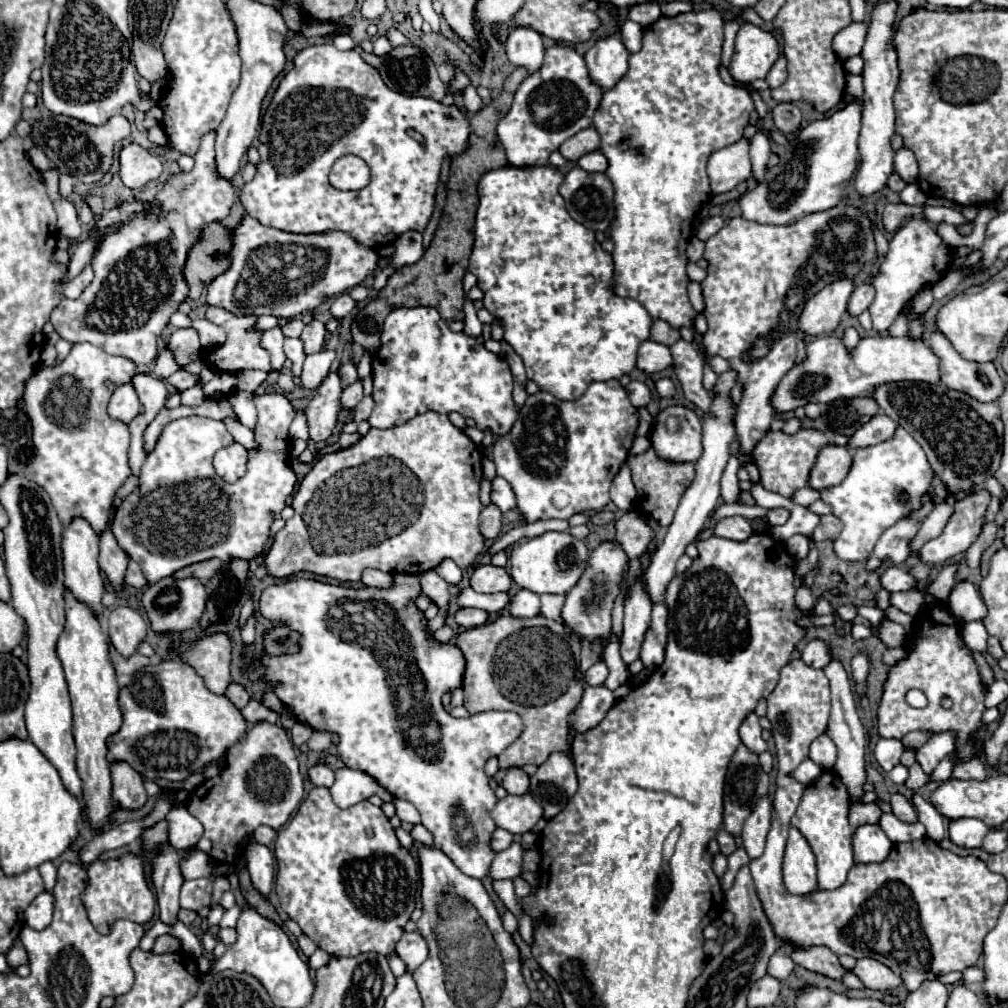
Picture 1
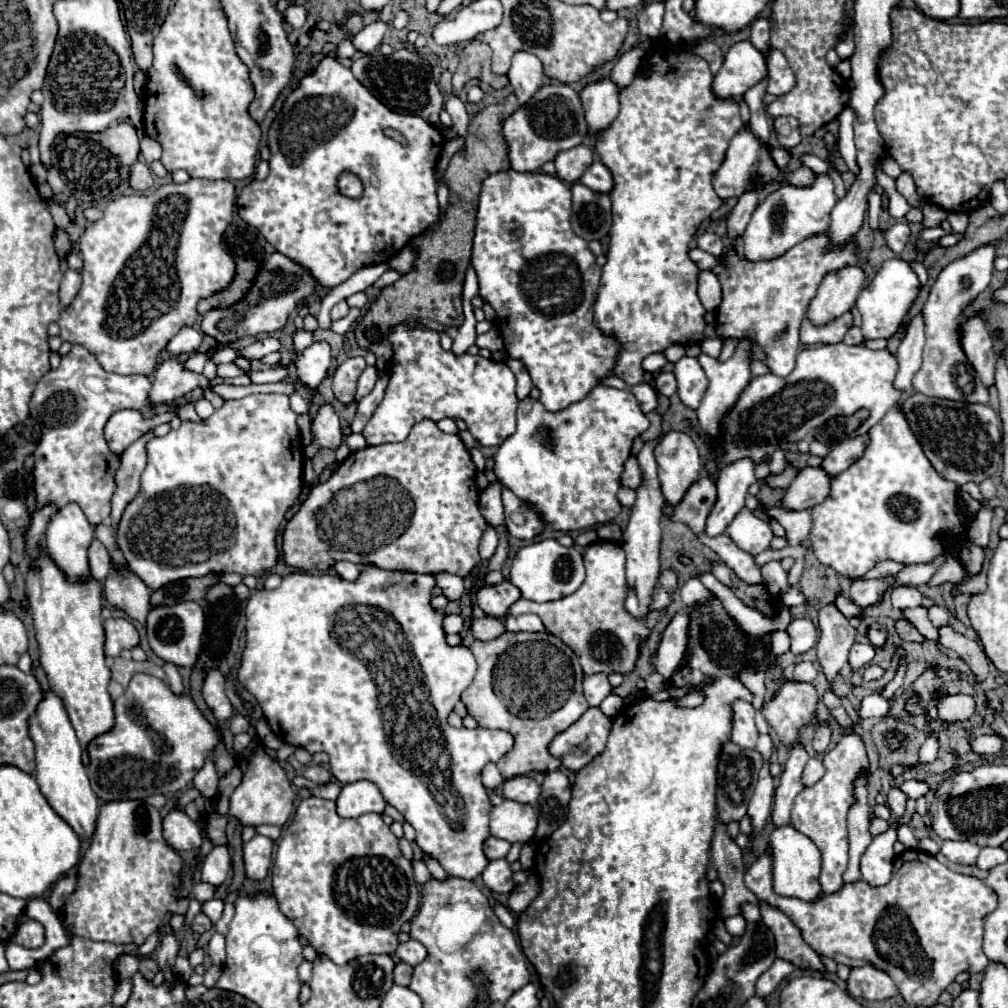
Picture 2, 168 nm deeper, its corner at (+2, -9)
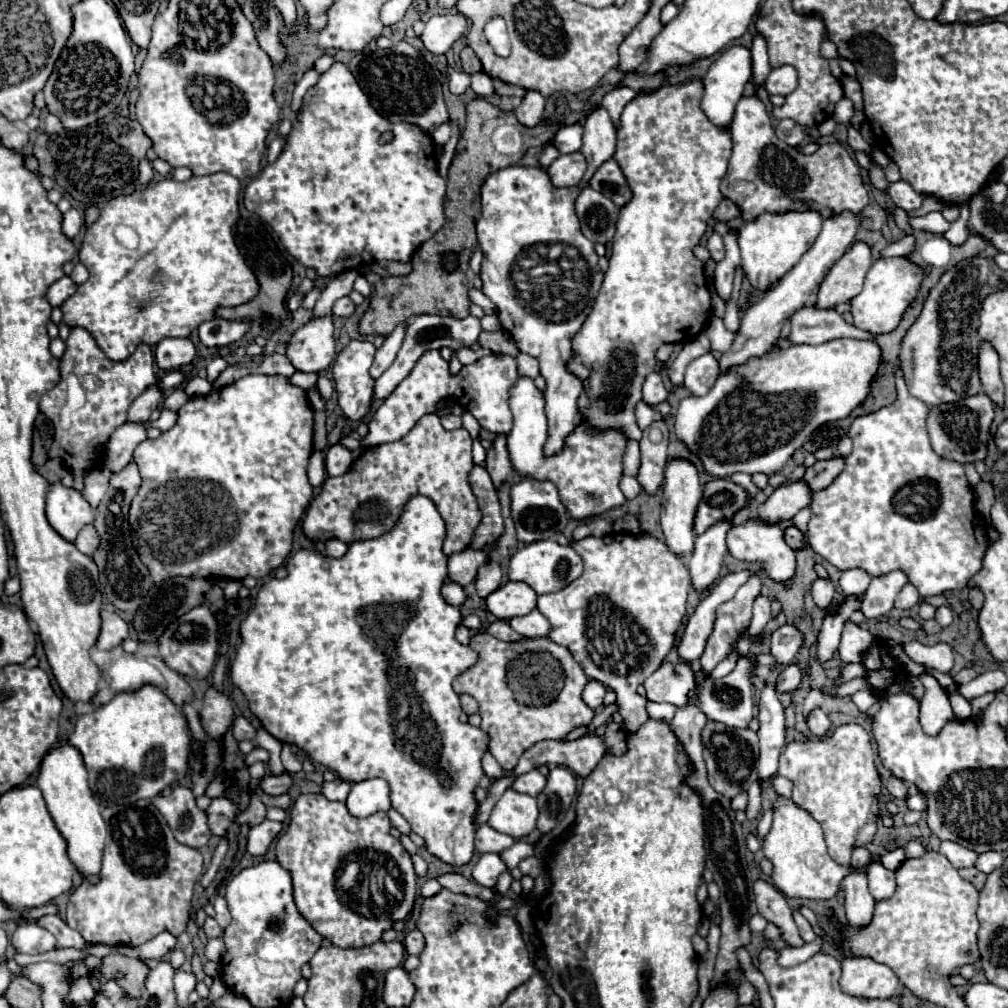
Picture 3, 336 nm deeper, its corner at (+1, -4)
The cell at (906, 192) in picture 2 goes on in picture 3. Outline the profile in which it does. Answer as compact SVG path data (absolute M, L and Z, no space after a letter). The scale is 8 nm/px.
M902 180L890 184L888 194L890 194L894 206L896 206L896 208L902 208L902 210L906 210L906 212L912 212L912 210L916 210L916 208L922 206L922 196L920 196L918 192L914 192L914 190L912 190L906 182L902 182Z

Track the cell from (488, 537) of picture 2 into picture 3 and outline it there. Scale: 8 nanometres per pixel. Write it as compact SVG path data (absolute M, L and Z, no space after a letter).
M464 550L456 552L448 558L448 576L452 582L458 582L460 586L466 586L474 580L480 564L484 564L490 558L488 552L476 552L476 550Z

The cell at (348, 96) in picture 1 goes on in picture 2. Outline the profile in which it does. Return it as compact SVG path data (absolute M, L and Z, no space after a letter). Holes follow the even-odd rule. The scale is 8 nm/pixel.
M327 55L323 57L315 71L313 73L307 73L301 77L297 89L291 91L291 95L285 99L277 119L273 121L269 133L267 133L267 141L269 141L269 151L271 151L271 157L269 157L269 175L263 179L263 181L251 181L249 185L243 187L239 199L237 199L237 209L239 209L239 217L255 227L277 251L281 251L283 255L291 257L293 261L301 263L303 267L307 267L311 271L311 275L317 279L319 285L323 287L337 287L341 285L343 281L347 281L355 271L359 271L361 267L365 265L377 265L377 263L385 263L389 261L391 257L395 257L413 237L421 235L431 223L435 223L439 219L439 203L437 203L437 183L435 183L435 165L437 165L437 159L441 155L441 149L443 149L443 143L445 143L445 137L441 131L437 131L437 127L433 129L431 123L423 121L423 117L419 115L401 115L401 113L395 113L391 109L387 109L377 97L371 95L371 91L361 85L355 75L351 73L349 67L341 65L335 55ZM387 129L395 129L399 131L405 139L407 139L407 147L403 147L401 143L397 143L395 139L387 137L385 131ZM341 171L353 171L361 177L361 181L365 183L365 193L361 199L349 199L349 197L343 197L339 191L337 191L337 175Z

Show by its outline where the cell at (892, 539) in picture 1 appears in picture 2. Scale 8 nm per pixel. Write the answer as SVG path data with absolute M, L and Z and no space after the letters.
M885 575L879 579L855 579L851 585L851 601L859 607L873 605L881 593L891 587L893 575Z

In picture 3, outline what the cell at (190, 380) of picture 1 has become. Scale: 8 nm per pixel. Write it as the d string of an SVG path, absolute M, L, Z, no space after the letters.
M296 372L296 374L290 378L292 384L296 384L296 386L300 386L300 388L304 388L304 390L316 386L316 380L318 380L318 374L306 374L306 372Z

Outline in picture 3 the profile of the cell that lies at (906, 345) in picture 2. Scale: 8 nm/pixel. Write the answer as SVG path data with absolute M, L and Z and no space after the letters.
M896 370L896 388L898 388L898 398L896 402L892 402L890 406L884 406L880 408L878 412L872 412L868 416L860 416L852 422L850 430L848 430L848 436L852 438L854 442L854 450L852 454L846 458L846 466L844 470L840 472L840 476L824 490L820 492L814 492L812 494L812 504L810 504L810 510L812 510L812 518L810 518L810 524L808 524L808 546L818 552L822 558L826 558L830 564L834 564L836 568L840 570L850 570L850 568L862 568L866 570L870 576L884 576L892 570L900 570L908 576L910 584L914 584L920 592L922 598L928 598L928 596L936 596L936 594L942 594L942 592L958 592L962 590L968 580L982 568L982 552L986 552L988 548L988 534L986 534L986 524L982 518L976 516L976 508L974 508L974 490L968 482L968 478L964 476L964 468L962 464L956 464L954 460L944 460L942 456L936 456L936 452L932 450L930 446L930 438L928 438L928 430L926 430L926 418L928 418L928 406L920 400L916 400L910 392L908 392L908 386L904 384L902 380L902 372Z

